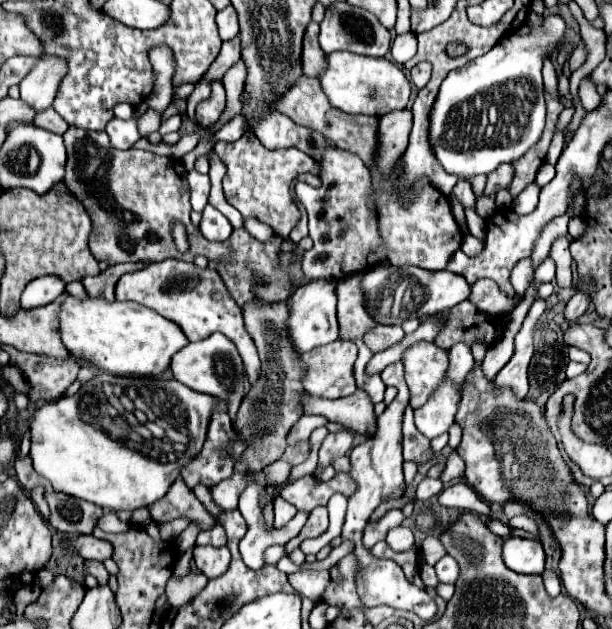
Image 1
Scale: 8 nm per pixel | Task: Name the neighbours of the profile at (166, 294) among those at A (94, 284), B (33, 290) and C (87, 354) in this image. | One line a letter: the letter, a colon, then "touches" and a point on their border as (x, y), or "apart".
A: touches (127, 273)
B: apart
C: touches (157, 313)

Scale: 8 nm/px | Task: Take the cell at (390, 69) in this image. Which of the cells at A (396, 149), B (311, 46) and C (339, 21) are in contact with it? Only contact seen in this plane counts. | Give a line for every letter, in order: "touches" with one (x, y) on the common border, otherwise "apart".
A: touches (392, 111)
B: touches (326, 68)
C: touches (355, 53)

